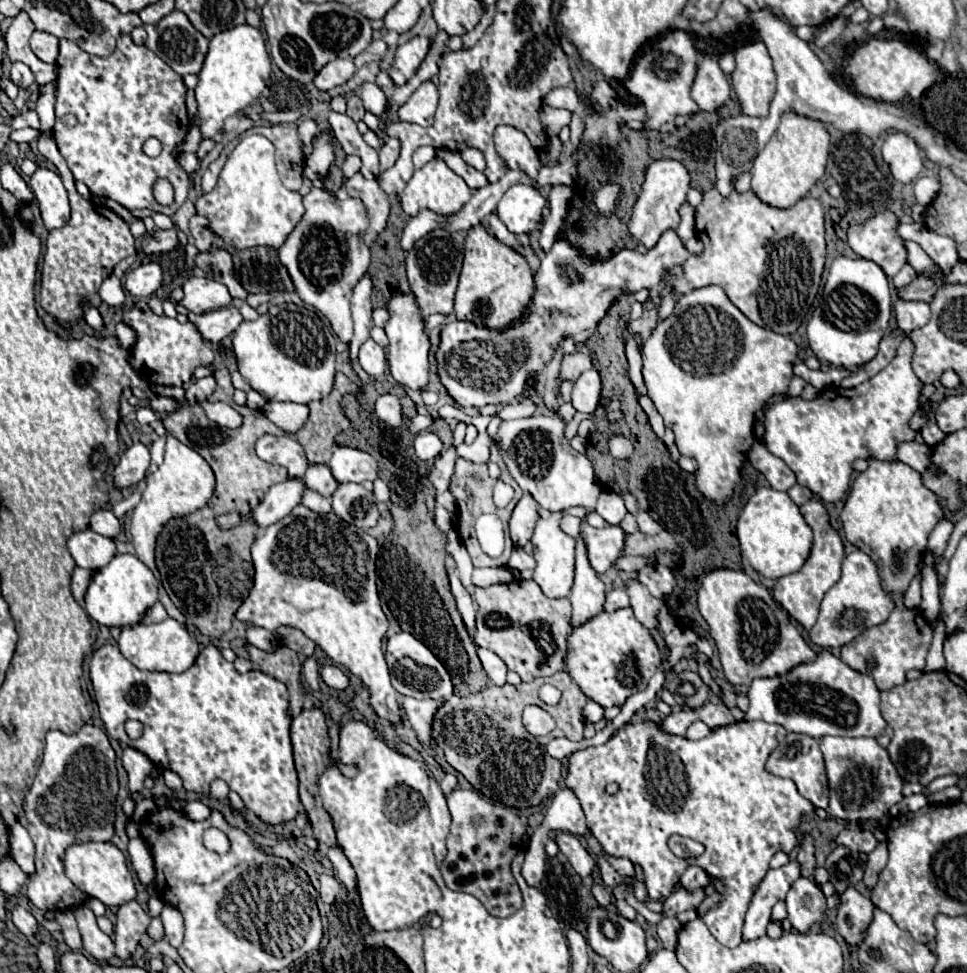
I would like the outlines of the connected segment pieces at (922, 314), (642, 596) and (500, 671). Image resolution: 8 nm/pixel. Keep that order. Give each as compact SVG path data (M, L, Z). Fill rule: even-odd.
M897 298L895 300L895 318L897 318L899 328L909 332L909 330L925 326L931 318L931 310L929 310L929 304Z
M633 578L633 580L627 582L627 594L631 598L631 608L635 612L635 618L651 630L653 638L657 640L659 648L663 650L665 642L663 642L663 636L657 632L657 620L655 620L655 616L657 616L657 612L659 612L659 608L661 608L663 602L655 600L637 578Z
M479 648L479 658L481 658L481 664L483 664L489 680L493 684L497 684L497 686L503 686L507 682L507 666L505 666L505 662L497 654L493 654L493 652L485 650L485 648Z

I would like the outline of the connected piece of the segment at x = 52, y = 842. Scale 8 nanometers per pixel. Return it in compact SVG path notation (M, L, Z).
M87 722L75 734L57 730L47 734L43 764L23 800L23 822L37 850L35 872L29 876L27 896L43 912L71 910L85 902L87 894L75 888L63 872L63 852L77 842L109 842L113 836L117 790L115 752L99 726Z

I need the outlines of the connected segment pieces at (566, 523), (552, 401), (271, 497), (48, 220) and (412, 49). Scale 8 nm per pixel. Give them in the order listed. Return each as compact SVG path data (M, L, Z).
M565 516L565 518L561 520L561 530L567 532L569 536L573 536L573 538L579 538L579 524L581 524L579 518L575 518L575 516Z
M557 348L551 364L549 364L549 366L543 370L543 374L539 376L539 386L537 386L539 396L543 398L545 406L547 406L551 412L555 412L557 406L559 406L557 396L555 396L555 388L557 388L557 374L559 374L561 356L563 356L563 348Z
M287 478L281 484L271 486L269 492L265 494L265 498L259 502L259 506L251 510L251 514L249 514L251 520L259 528L267 528L267 526L283 520L283 516L287 516L301 502L303 488L305 488L305 484L301 480L291 480L291 478Z
M37 168L37 172L29 178L29 188L37 198L45 228L47 230L63 228L63 224L67 224L69 220L71 208L59 174L47 168Z
M413 38L413 40L405 42L403 46L397 46L395 60L389 70L393 84L397 84L397 86L405 84L419 68L427 50L429 50L429 38Z

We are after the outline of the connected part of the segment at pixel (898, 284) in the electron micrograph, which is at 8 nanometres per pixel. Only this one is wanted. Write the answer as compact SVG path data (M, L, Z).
M905 264L901 270L899 270L899 274L893 278L893 286L899 290L899 288L905 288L907 284L911 284L911 280L915 280L917 278L917 272L909 266L909 264Z

